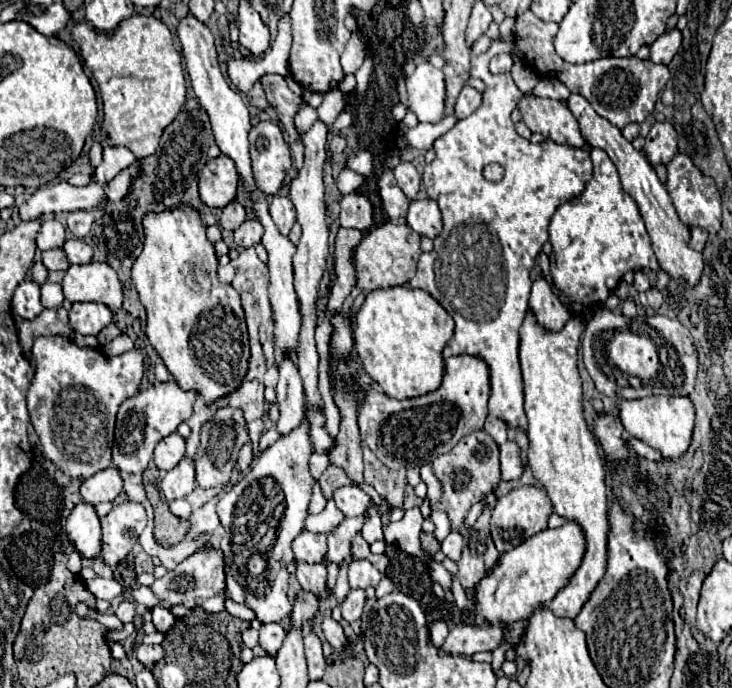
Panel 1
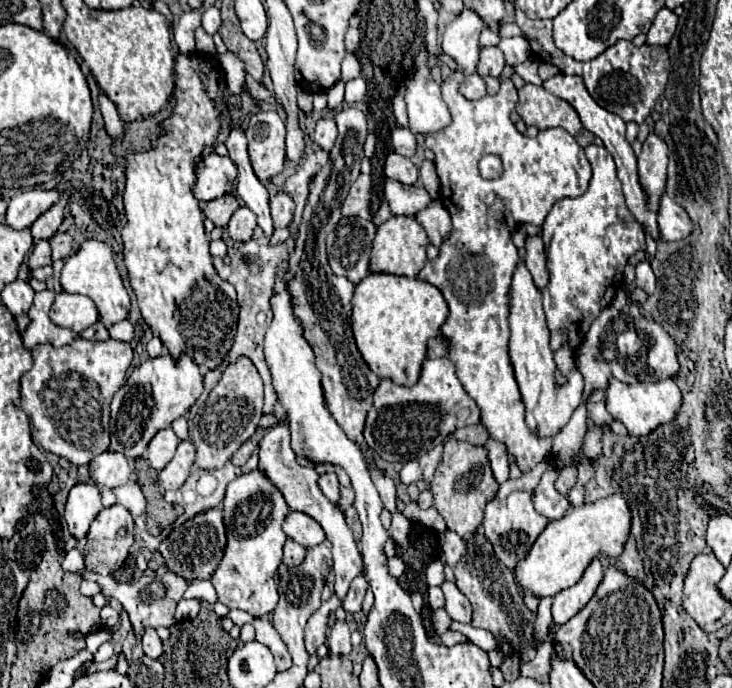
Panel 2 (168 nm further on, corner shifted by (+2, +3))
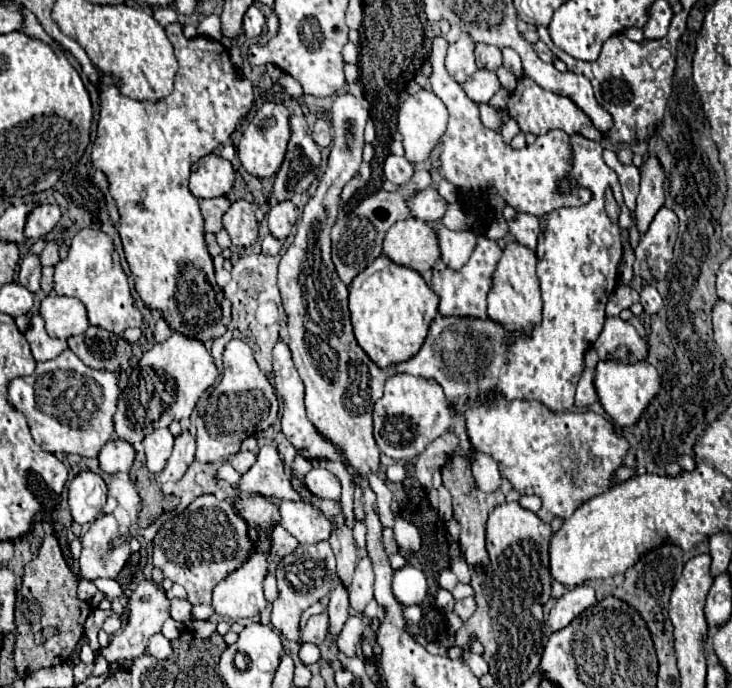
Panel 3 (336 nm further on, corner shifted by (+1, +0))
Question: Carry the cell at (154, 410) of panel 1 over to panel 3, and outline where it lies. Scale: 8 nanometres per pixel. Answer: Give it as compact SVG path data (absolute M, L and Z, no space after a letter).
M175 331L169 339L155 343L149 351L145 351L133 369L127 387L119 397L115 413L115 435L129 441L131 445L137 445L155 427L169 427L171 421L187 419L199 397L213 385L217 375L217 365L205 343Z

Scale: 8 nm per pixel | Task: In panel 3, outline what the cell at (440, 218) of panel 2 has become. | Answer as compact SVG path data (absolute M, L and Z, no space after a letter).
M437 223L441 259L449 269L459 271L467 263L467 259L471 257L471 251L476 246L478 227L479 224L474 223L467 231L449 231L447 227Z

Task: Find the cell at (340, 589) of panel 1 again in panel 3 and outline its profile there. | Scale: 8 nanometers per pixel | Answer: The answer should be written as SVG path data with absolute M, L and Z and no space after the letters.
M319 613L319 615L311 615L305 629L301 631L301 641L309 641L315 645L321 645L327 637L327 629L329 629L329 619L327 613Z

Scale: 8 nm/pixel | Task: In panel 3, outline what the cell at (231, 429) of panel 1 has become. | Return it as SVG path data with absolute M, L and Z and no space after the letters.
M229 341L223 353L225 373L217 387L209 395L205 415L197 427L197 459L201 463L223 461L229 455L235 455L241 447L241 441L249 435L255 435L259 429L265 431L277 421L279 399L267 375L259 369L251 347L243 341Z

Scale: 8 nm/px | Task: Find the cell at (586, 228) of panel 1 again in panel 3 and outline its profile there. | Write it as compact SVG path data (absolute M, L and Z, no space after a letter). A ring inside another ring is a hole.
M571 135L571 147L575 147L575 179L583 187L591 187L593 199L581 207L565 207L551 211L545 221L543 235L537 243L537 277L541 287L543 311L541 323L533 329L533 333L521 333L519 337L509 341L507 329L499 327L493 319L459 319L459 317L443 317L437 315L429 327L427 339L417 355L411 359L393 365L393 373L411 373L423 379L431 379L443 387L447 395L447 403L455 403L455 407L467 403L471 395L485 395L491 389L497 389L505 399L527 399L539 401L551 411L565 411L573 407L575 387L581 379L585 369L585 353L599 337L603 323L605 323L605 303L609 295L615 291L617 285L617 265L621 261L623 243L621 243L621 229L633 227L631 211L623 203L621 187L617 181L617 173L605 165L601 153L603 147L597 141L587 143L583 135ZM611 187L621 209L619 223L611 223L605 213L605 189Z

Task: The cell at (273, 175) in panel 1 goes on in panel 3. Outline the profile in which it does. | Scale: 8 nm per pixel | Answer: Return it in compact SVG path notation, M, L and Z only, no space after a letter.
M267 101L255 113L253 121L245 129L237 147L239 161L245 167L245 171L249 171L255 177L273 177L279 171L289 143L289 117L291 117L289 109L283 103L273 103L273 101Z

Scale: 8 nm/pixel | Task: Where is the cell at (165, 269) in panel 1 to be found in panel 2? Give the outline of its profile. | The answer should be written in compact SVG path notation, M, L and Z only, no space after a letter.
M180 54L176 64L174 64L174 72L176 72L176 110L174 110L174 116L170 120L164 122L164 130L162 130L162 136L154 142L152 150L148 152L142 152L142 154L132 154L128 156L128 170L126 170L126 190L124 190L124 208L126 208L126 218L128 218L128 224L124 226L122 230L122 240L124 240L124 262L126 262L126 268L128 268L128 280L130 280L130 286L138 298L138 306L140 306L140 312L142 312L142 318L144 322L150 326L150 330L162 340L162 344L168 348L168 352L172 356L182 356L182 354L188 354L198 366L206 366L208 370L216 370L222 360L226 358L228 350L232 348L234 344L234 332L236 332L236 326L238 326L238 300L236 300L236 290L230 282L224 282L214 266L212 266L212 256L208 252L208 236L204 232L204 214L200 210L200 202L196 200L194 192L192 192L192 186L194 186L194 160L202 154L202 150L208 146L208 144L214 144L216 142L216 136L218 136L218 130L220 130L220 122L218 122L218 116L220 112L216 110L214 106L214 100L216 98L222 98L222 100L228 100L230 106L238 106L240 104L240 98L238 96L232 96L228 94L226 86L224 86L224 80L222 80L222 72L220 72L220 66L216 64L216 80L214 80L214 62L212 58L204 56L204 54L192 54L192 56L184 56Z

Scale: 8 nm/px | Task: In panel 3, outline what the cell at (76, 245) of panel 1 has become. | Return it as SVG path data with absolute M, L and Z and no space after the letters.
M47 241L45 249L39 253L41 265L57 265L59 261L59 243L57 241Z

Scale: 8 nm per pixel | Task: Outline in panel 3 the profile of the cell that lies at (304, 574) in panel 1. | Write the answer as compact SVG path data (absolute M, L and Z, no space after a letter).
M279 523L273 527L273 533L271 533L271 547L273 551L279 555L279 557L285 557L289 553L293 553L297 547L299 547L299 541L289 535Z

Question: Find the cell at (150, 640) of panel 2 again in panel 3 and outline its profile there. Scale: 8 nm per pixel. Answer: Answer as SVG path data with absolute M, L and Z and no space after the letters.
M157 633L157 635L153 635L151 639L149 639L149 653L155 657L155 659L167 659L169 655L171 655L171 643L169 643L169 639L165 639L161 633Z

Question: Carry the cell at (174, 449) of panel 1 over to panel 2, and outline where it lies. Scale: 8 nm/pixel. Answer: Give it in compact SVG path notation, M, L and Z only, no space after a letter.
M172 428L160 430L150 440L150 446L148 446L148 462L150 462L150 466L160 472L174 458L174 452L176 452L178 444L180 444L180 440L178 440L178 436L174 434Z

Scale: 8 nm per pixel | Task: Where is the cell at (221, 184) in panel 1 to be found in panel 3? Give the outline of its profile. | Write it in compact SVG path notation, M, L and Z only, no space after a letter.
M205 155L201 157L191 171L189 189L199 199L211 199L227 195L233 187L235 169L229 161L221 159L219 155Z

